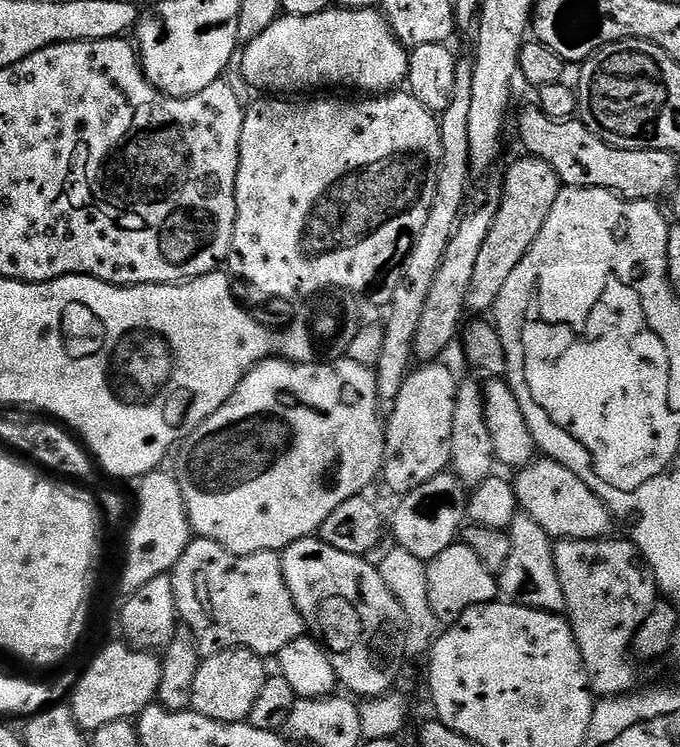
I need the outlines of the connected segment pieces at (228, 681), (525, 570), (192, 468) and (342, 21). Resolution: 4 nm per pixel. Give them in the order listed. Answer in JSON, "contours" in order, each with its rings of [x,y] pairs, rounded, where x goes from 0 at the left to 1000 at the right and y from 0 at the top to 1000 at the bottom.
{"contours":[[[[335,867],[331,873],[300,878],[291,892],[291,904],[285,906],[281,952],[328,969],[360,968],[397,904],[388,889],[382,877],[365,867]]],[[[760,689],[753,705],[746,708],[753,727],[750,752],[732,767],[732,787],[754,809],[790,814],[799,819],[828,821],[832,815],[832,795],[826,795],[826,779],[821,779],[821,763],[815,758],[815,724],[785,699],[785,693]]],[[[396,479],[369,493],[360,501],[357,511],[347,518],[347,526],[334,535],[291,576],[285,576],[269,590],[265,605],[265,622],[256,627],[256,636],[265,645],[268,667],[276,684],[276,700],[282,711],[296,723],[321,726],[332,736],[351,744],[375,739],[410,739],[438,726],[444,720],[469,714],[474,699],[503,677],[515,667],[540,660],[541,652],[563,633],[565,629],[565,581],[568,562],[562,553],[562,542],[556,533],[553,501],[546,491],[528,487],[519,479],[501,479],[487,485],[444,487],[416,479]]],[[[484,8],[479,15],[454,21],[419,21],[403,28],[397,40],[385,40],[379,51],[363,55],[357,60],[353,80],[353,96],[365,106],[365,112],[371,118],[384,118],[388,126],[447,126],[451,118],[494,118],[501,112],[506,118],[525,118],[529,126],[569,126],[584,122],[599,108],[601,66],[590,59],[587,51],[576,44],[576,36],[571,32],[571,25],[565,23],[563,15],[553,11],[496,11]]]]}

